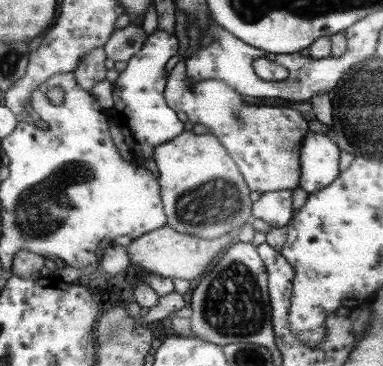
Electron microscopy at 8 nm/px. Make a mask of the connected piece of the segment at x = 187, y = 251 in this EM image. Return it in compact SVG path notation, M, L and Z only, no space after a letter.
M166 225L132 240L128 246L128 251L132 255L131 273L134 270L141 270L167 279L194 280L196 276L202 276L202 272L206 272L214 256L224 250L232 239L236 239L235 235L236 233L226 233L215 239L204 239L180 233Z

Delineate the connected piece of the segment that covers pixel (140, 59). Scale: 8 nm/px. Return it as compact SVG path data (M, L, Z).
M156 29L148 36L144 46L132 56L128 67L116 81L116 104L113 116L125 136L132 154L153 158L156 146L175 140L184 132L184 124L178 120L174 108L164 100L164 86L167 86L166 62L178 52L178 40L172 34Z

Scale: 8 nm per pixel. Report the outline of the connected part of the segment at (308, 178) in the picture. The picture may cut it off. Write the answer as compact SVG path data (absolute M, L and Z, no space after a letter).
M308 132L300 145L299 187L302 190L318 192L338 180L341 148L331 135Z

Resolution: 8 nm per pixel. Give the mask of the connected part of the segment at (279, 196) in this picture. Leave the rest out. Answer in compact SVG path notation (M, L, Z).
M276 190L262 193L252 206L252 216L269 224L271 228L288 226L296 210L292 209L294 190Z

